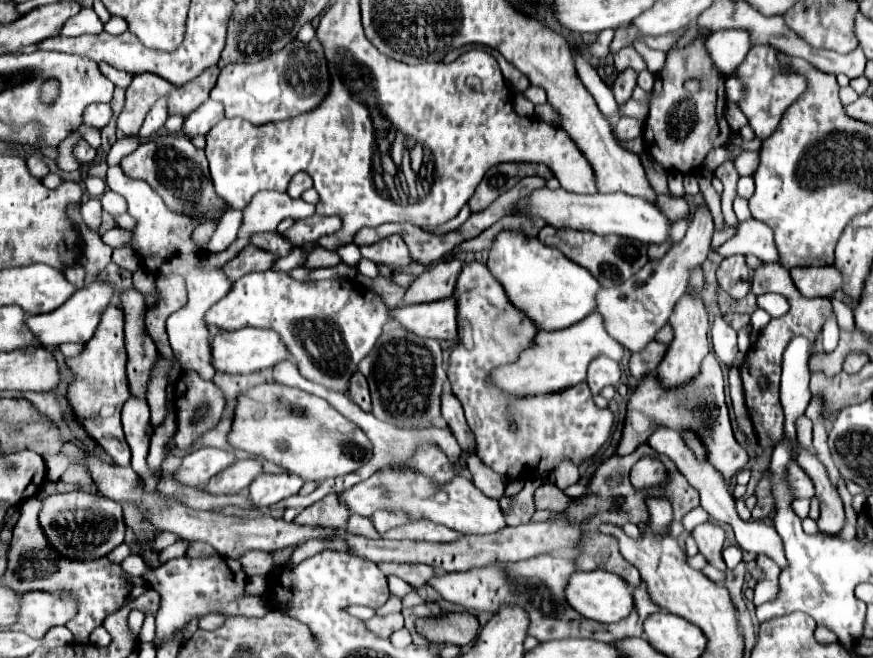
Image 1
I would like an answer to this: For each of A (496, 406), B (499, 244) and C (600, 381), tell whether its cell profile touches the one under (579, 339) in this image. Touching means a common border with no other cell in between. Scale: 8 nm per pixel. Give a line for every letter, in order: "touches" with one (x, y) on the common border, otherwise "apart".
A: touches (514, 362)
B: touches (569, 326)
C: touches (600, 357)

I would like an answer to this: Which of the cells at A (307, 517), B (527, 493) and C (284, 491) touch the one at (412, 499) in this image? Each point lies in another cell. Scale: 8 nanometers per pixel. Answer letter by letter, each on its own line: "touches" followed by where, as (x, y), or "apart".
A: touches (342, 504)
B: touches (503, 512)
C: apart

